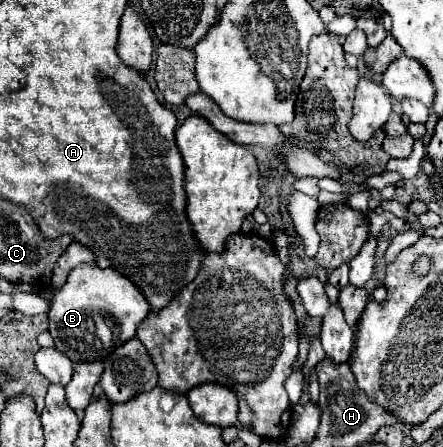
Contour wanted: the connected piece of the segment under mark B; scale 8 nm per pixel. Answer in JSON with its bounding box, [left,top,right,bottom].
[49,265,151,363]

